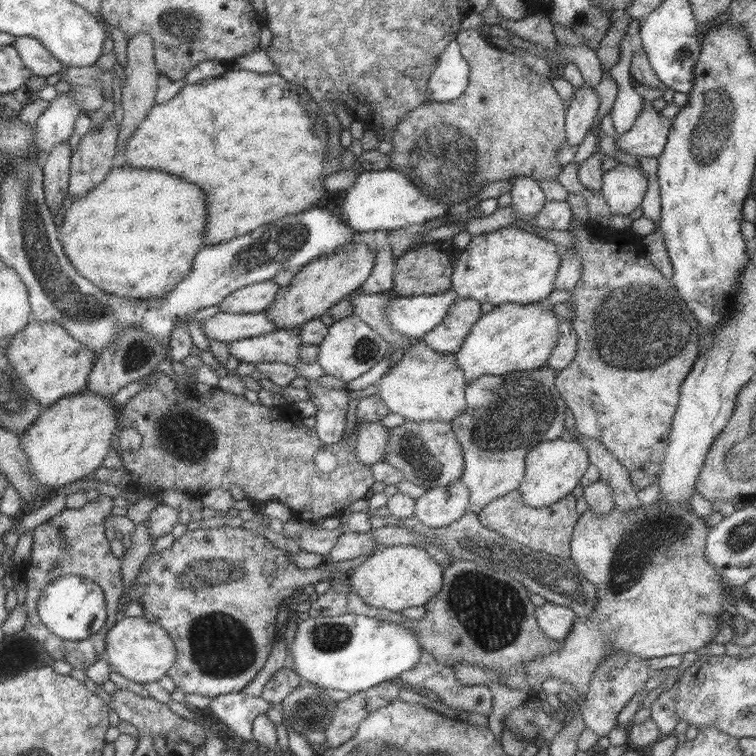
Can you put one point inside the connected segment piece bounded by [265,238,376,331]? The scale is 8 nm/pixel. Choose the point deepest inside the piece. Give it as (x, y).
(316, 287)

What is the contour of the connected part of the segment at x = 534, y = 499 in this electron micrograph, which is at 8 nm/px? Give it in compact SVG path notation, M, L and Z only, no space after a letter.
M563 437L548 442L540 442L534 450L526 455L525 474L519 491L528 506L545 507L572 493L580 484L582 477L590 466L588 449L580 442Z

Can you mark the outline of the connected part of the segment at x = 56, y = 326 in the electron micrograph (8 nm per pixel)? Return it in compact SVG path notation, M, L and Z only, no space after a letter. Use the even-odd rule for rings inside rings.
M34 320L13 337L12 343L6 348L6 358L16 370L18 380L22 380L28 388L30 396L44 408L50 408L64 396L86 389L96 360L94 352L72 338L60 323L39 323Z

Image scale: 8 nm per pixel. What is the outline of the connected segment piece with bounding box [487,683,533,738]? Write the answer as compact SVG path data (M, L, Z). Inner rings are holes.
M488 683L492 695L492 710L489 714L489 727L500 738L502 729L505 727L507 714L518 708L533 695L519 688L513 689L500 683Z

